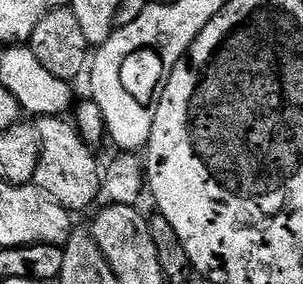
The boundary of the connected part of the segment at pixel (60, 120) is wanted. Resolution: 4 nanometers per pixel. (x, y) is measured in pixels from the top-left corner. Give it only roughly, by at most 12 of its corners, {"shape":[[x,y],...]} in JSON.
{"shape":[[64,117],[41,118],[33,182],[70,212],[101,198],[103,166]]}

